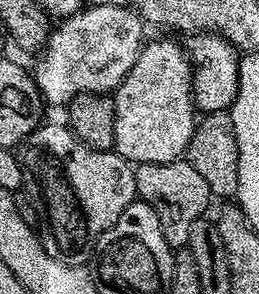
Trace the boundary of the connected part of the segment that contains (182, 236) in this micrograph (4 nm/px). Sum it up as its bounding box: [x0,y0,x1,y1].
[135,158,214,249]

